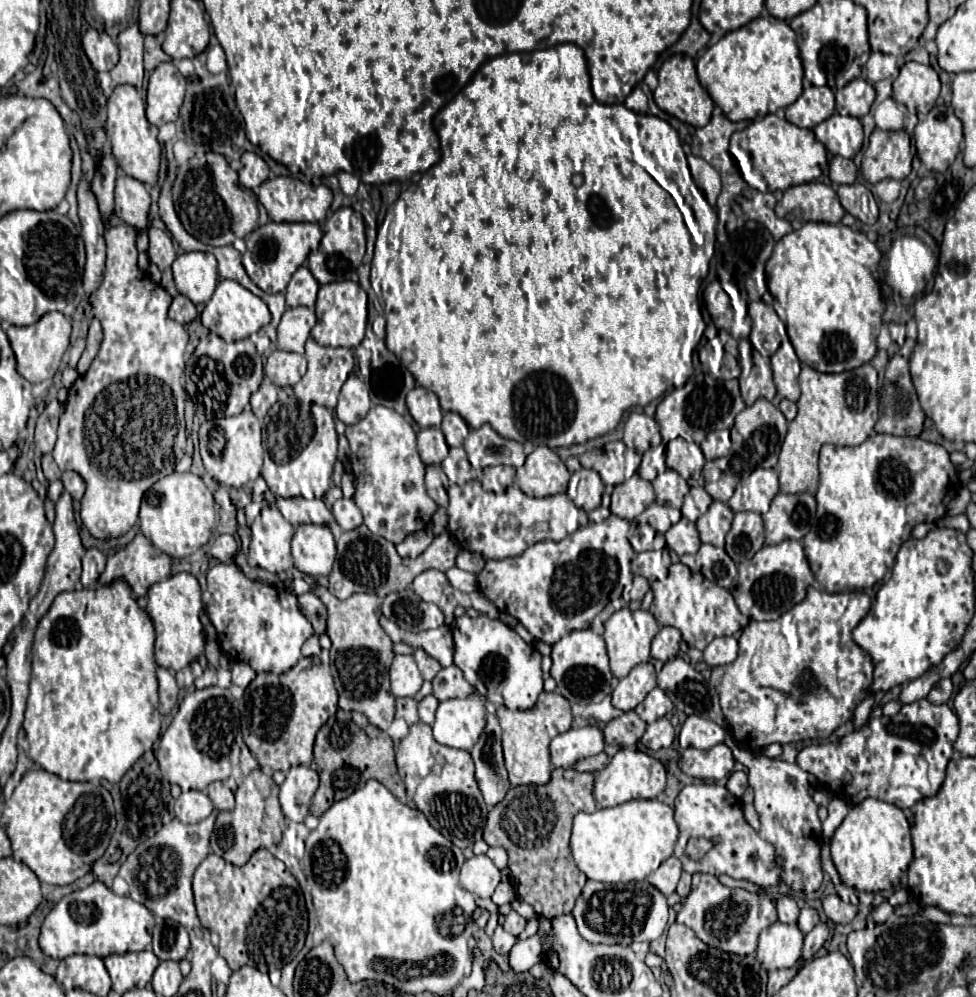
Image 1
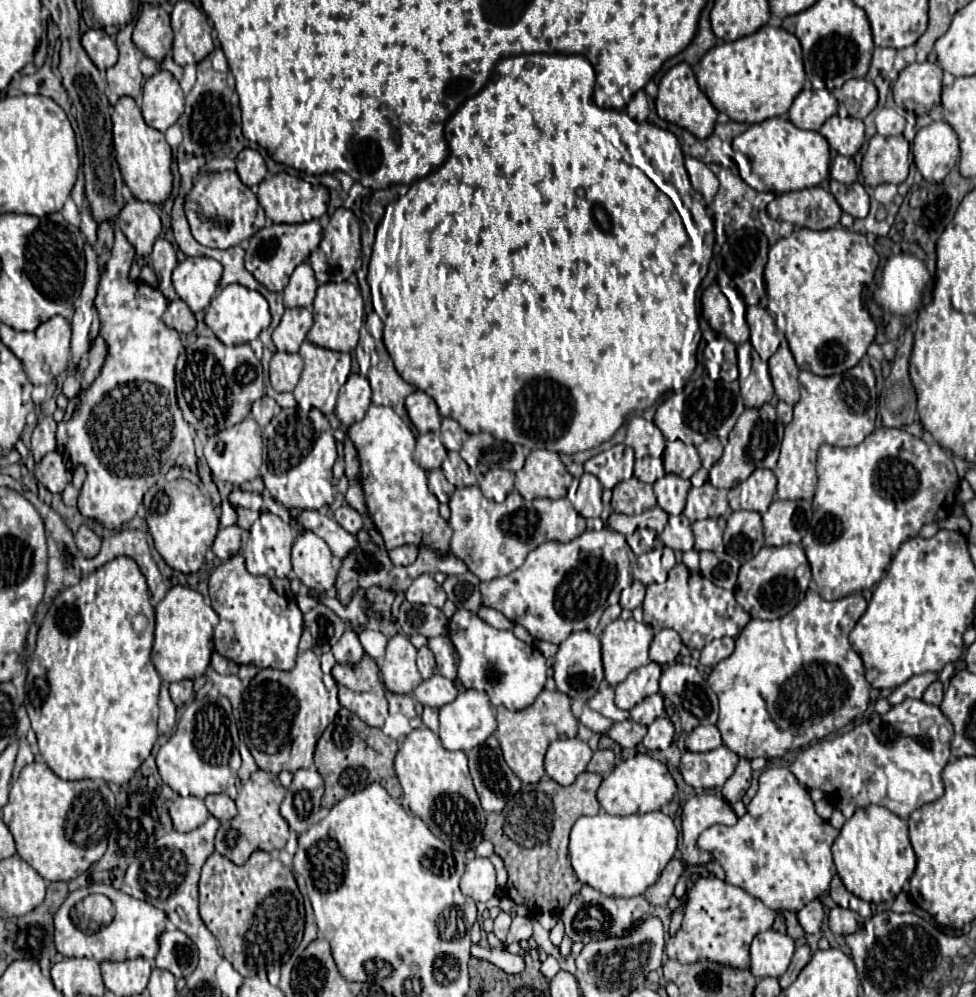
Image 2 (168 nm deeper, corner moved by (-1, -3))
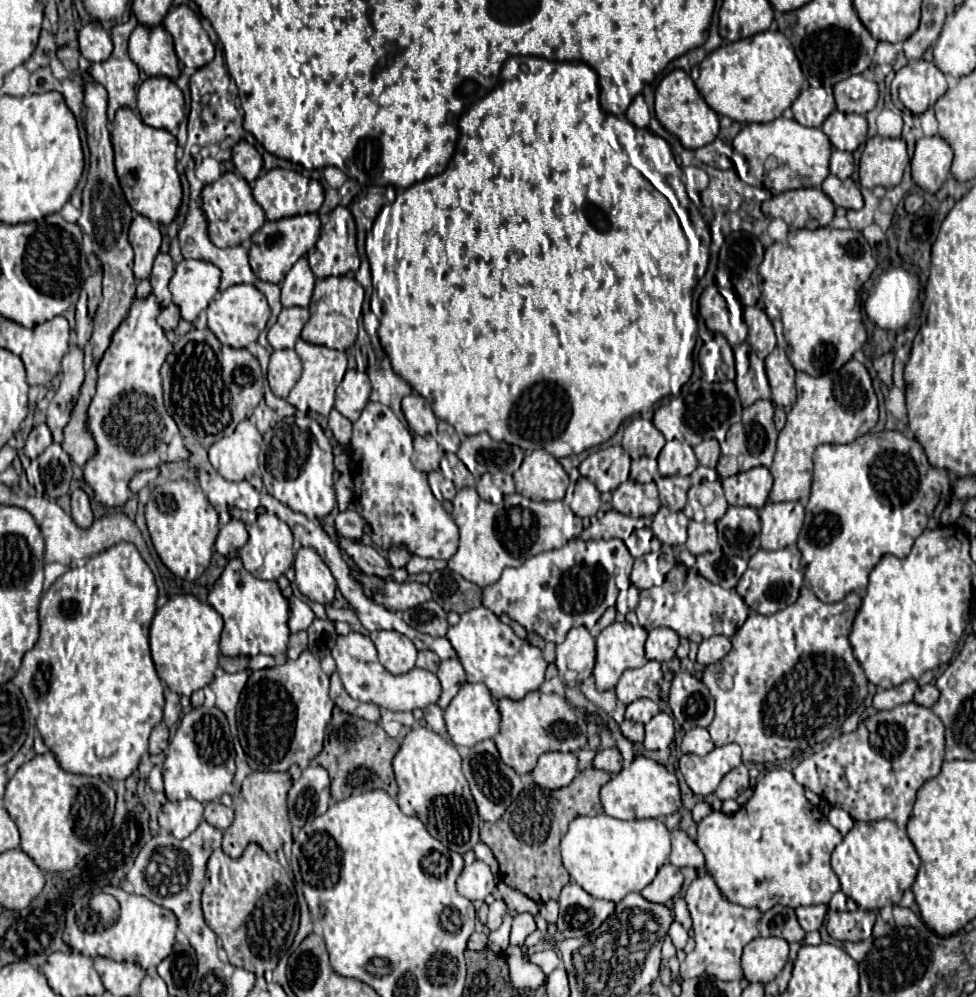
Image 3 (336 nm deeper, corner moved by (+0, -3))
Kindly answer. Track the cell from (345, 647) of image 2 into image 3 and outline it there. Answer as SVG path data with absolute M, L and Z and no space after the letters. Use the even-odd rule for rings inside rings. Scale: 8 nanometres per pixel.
M350 632L346 636L338 636L336 646L332 648L332 658L336 660L336 672L340 674L340 680L346 688L346 692L360 702L374 702L380 708L392 710L392 712L406 712L416 708L426 708L428 704L438 702L440 698L440 682L434 672L428 672L424 668L412 668L406 674L390 674L380 662L374 648L374 642L366 634Z

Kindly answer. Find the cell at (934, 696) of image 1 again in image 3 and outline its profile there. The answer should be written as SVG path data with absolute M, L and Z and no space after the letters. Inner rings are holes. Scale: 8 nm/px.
M926 684L926 686L922 686L922 688L916 690L916 694L914 694L914 702L920 704L920 706L930 708L930 706L938 700L938 696L940 696L938 688L936 688L934 684Z

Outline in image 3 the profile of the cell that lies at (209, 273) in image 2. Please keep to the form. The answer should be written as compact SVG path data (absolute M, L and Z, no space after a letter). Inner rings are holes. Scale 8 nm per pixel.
M184 260L176 266L170 280L172 302L180 308L180 316L186 322L194 322L196 316L208 308L218 292L220 270L214 264L202 260Z

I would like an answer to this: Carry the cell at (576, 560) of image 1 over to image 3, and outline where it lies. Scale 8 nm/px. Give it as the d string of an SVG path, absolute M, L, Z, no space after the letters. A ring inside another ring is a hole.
M574 538L562 548L540 552L540 556L534 556L526 560L520 568L506 568L500 576L500 580L488 588L484 588L484 600L482 606L490 608L496 616L502 612L508 614L510 620L522 624L528 632L540 634L544 640L560 644L568 630L574 626L586 626L588 630L598 622L598 618L604 614L608 606L612 606L614 598L614 586L630 586L628 576L634 564L634 558L628 551L624 542L618 538L613 540L580 540Z

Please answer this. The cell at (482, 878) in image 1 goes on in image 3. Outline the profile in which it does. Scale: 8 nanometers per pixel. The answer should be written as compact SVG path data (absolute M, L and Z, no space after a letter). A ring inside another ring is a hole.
M476 860L470 866L464 866L464 870L460 872L460 876L456 880L456 888L468 900L484 902L486 896L494 892L496 882L494 882L494 876L492 876L488 864L484 864L482 860Z

